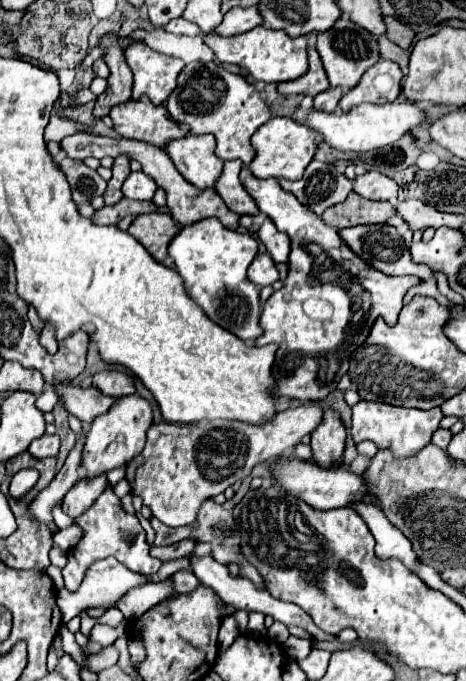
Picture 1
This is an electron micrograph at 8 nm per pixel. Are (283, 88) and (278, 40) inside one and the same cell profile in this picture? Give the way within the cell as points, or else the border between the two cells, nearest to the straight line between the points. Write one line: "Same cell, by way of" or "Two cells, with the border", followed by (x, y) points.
Two cells, with the border (277, 84), (286, 81), (294, 81), (294, 79), (301, 79), (304, 75), (306, 75), (309, 69), (309, 61), (307, 54), (307, 44), (309, 37)

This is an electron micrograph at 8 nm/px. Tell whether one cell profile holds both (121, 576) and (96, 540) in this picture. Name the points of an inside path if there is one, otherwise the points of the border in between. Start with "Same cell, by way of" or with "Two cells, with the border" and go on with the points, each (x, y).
Two cells, with the border (65, 586), (69, 589), (80, 588), (90, 567), (95, 562), (111, 556), (115, 557), (126, 567), (129, 567), (130, 571), (150, 576)

